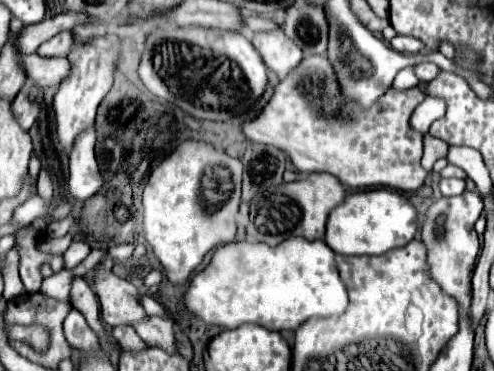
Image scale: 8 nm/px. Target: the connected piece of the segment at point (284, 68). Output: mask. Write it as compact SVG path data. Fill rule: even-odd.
M283 28L255 32L253 46L261 54L265 66L279 78L287 76L303 58L301 48L297 48L297 44L293 44L293 40L285 36Z

